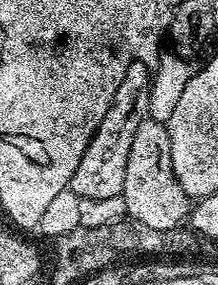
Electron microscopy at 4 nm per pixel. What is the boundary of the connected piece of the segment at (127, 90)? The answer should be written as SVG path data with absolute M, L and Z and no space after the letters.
M133 63L130 67L126 67L126 75L122 79L122 83L118 87L118 91L114 91L114 99L110 103L106 115L102 115L102 123L98 123L82 159L78 159L78 167L74 167L74 175L70 179L68 188L72 189L74 195L78 195L80 199L114 199L123 194L126 183L126 159L130 159L130 147L134 144L134 134L138 131L138 123L146 120L148 111L150 73L142 66L143 64Z

